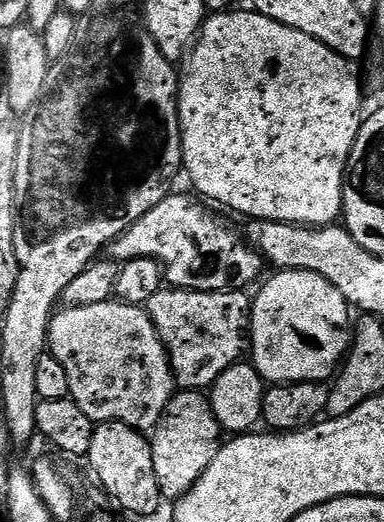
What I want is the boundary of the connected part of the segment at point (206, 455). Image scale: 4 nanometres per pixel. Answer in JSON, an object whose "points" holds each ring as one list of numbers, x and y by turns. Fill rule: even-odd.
{"points":[[181,390,174,394,151,433,151,458,155,462,155,482,159,482,162,501,176,502,187,495,191,486,203,478,207,466,215,462,215,454,219,454,222,443,223,429,215,418,210,397,201,390]]}

